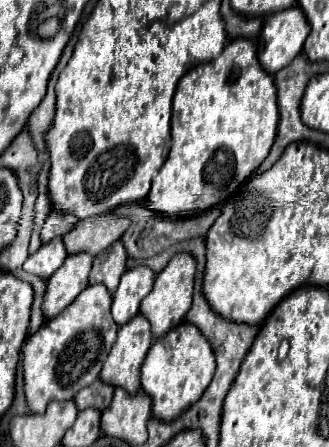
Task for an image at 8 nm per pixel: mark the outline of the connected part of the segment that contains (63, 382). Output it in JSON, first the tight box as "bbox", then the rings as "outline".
{"bbox":[22,284,118,414],"outline":[[[104,284],[88,286],[64,312],[46,320],[40,330],[26,340],[22,348],[22,368],[26,402],[32,414],[44,414],[50,400],[72,400],[82,388],[98,378],[118,332],[118,324],[110,314],[110,304],[112,296]]]}

